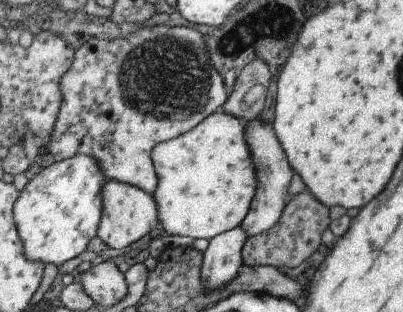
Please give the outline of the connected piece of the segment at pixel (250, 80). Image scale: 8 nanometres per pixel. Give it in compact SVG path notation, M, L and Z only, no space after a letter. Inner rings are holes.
M253 61L243 67L236 77L232 95L223 111L253 121L265 107L267 89L271 85L271 73L263 61Z

